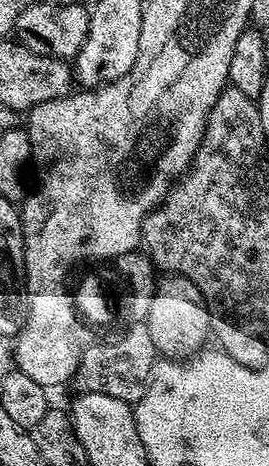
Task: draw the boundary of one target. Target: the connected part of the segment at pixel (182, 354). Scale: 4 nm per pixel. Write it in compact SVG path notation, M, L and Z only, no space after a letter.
M178 273L166 274L166 278L160 278L155 285L155 296L149 301L147 310L146 324L147 328L154 333L153 339L166 358L188 358L196 354L206 343L211 335L211 315L208 313L207 305L203 299L203 294L195 285L183 275Z

